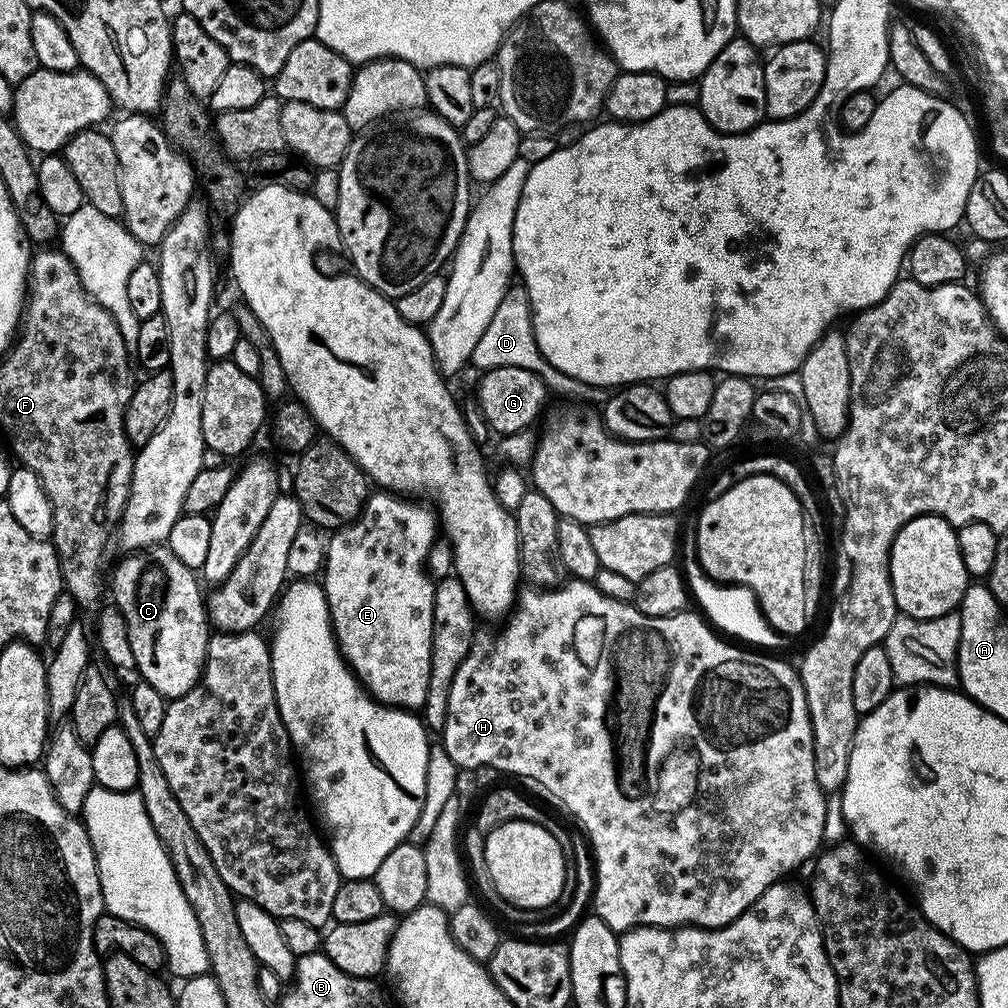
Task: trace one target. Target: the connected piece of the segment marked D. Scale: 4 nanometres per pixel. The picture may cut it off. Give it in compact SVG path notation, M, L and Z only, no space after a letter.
M513 284L508 288L507 294L502 298L501 305L498 306L497 313L491 318L485 333L481 338L478 338L470 362L474 368L476 366L482 372L497 369L498 366L517 366L524 370L530 370L531 373L538 374L544 380L549 393L584 402L586 404L583 405L586 406L603 406L610 400L613 393L612 388L598 387L582 382L581 379L573 378L570 374L563 373L562 370L558 370L556 366L551 366L550 362L547 362L545 356L538 350L532 324L529 294L522 284Z

